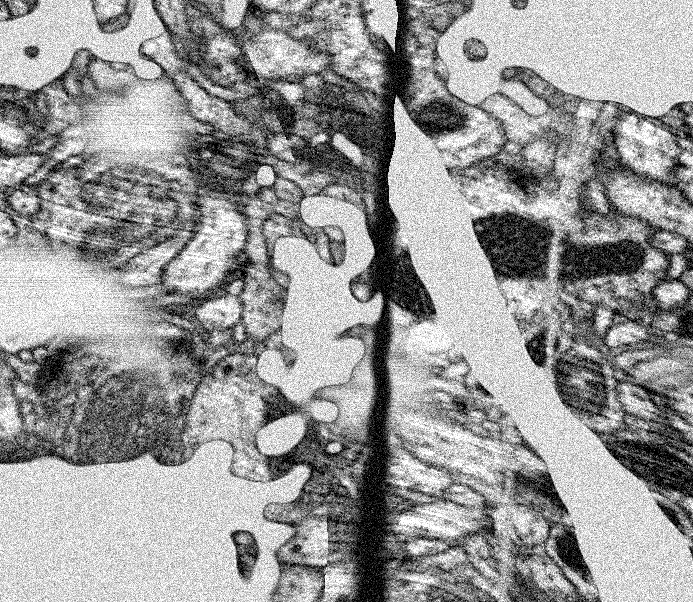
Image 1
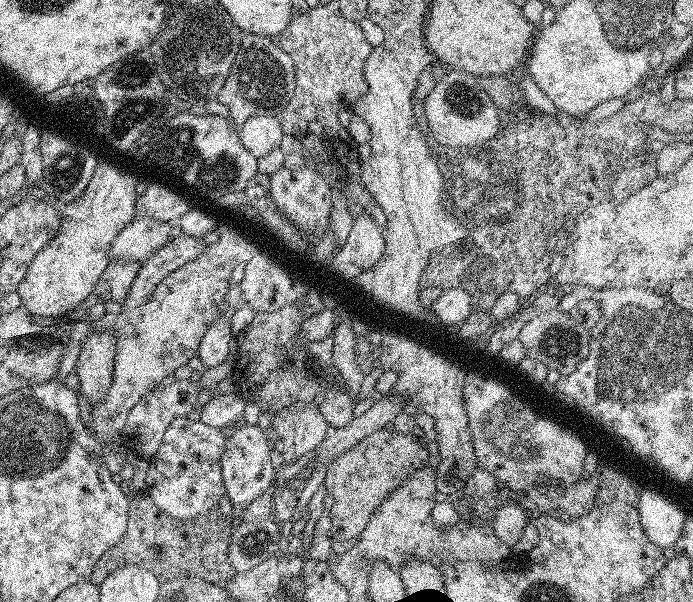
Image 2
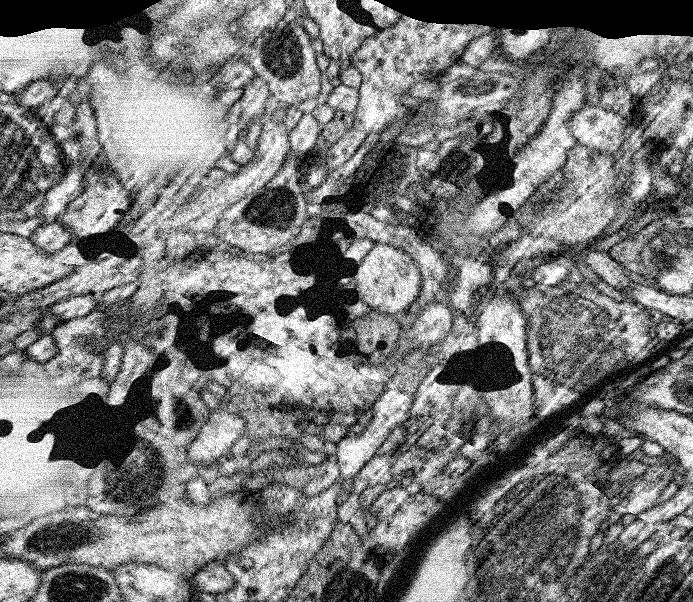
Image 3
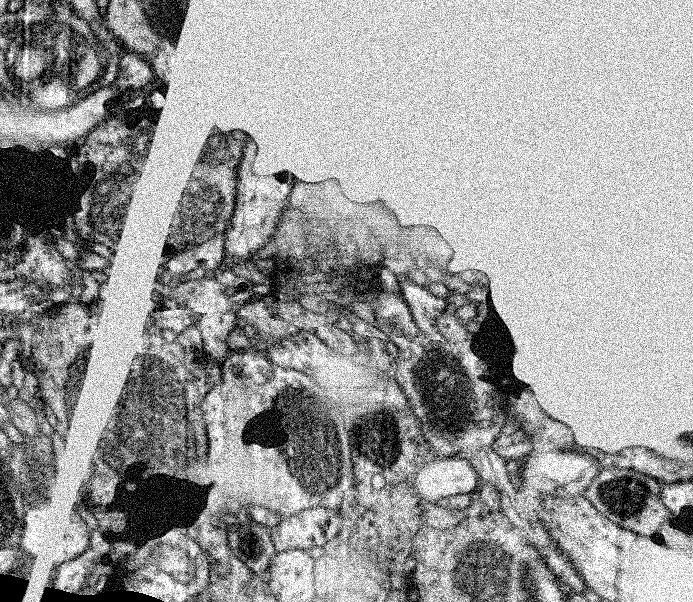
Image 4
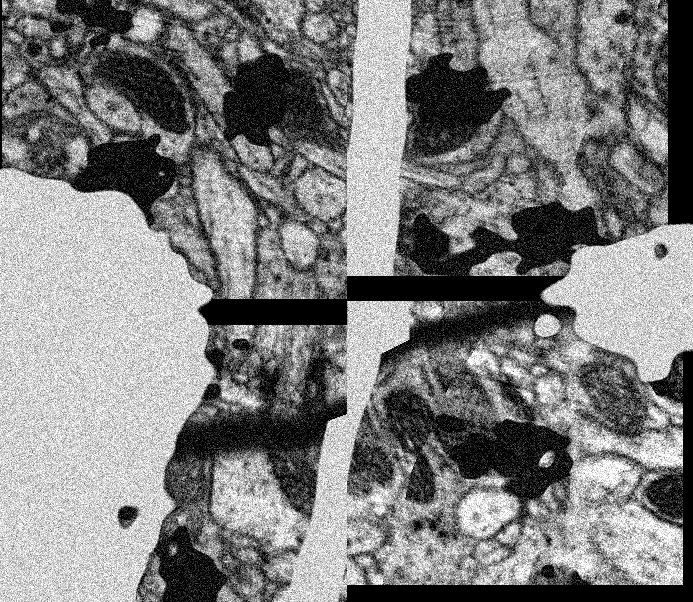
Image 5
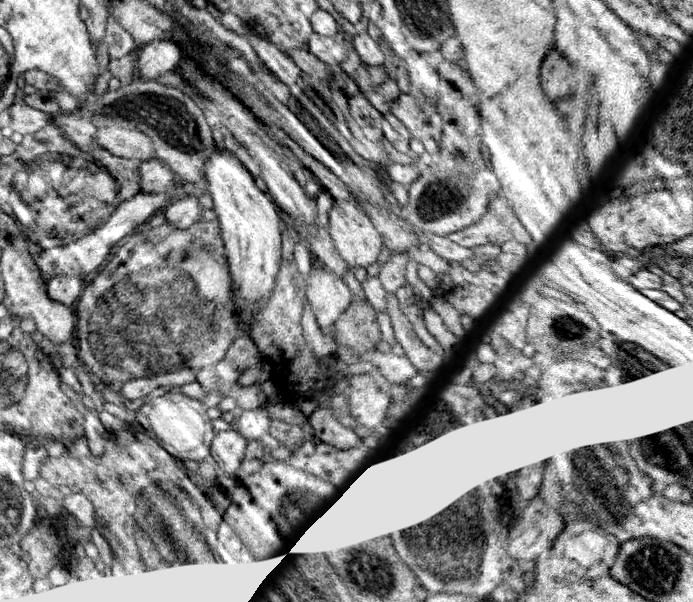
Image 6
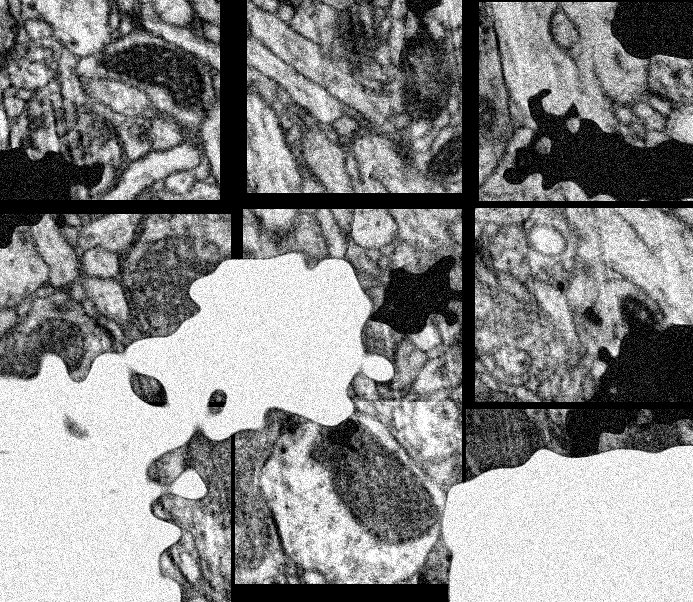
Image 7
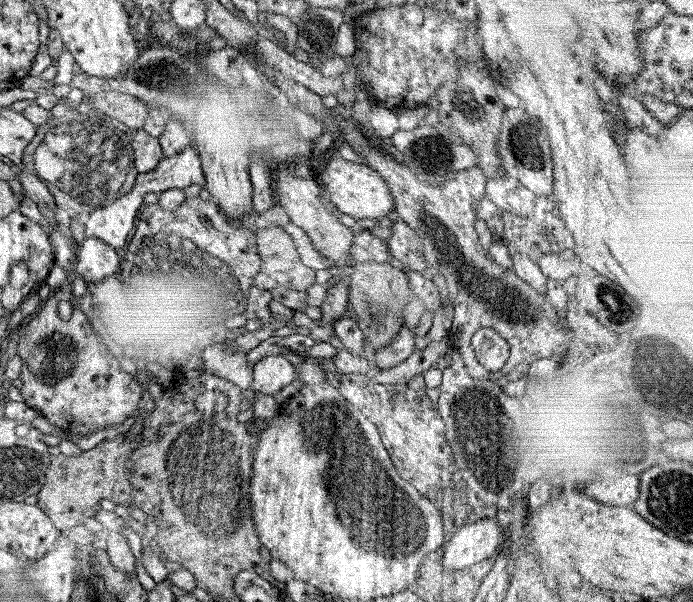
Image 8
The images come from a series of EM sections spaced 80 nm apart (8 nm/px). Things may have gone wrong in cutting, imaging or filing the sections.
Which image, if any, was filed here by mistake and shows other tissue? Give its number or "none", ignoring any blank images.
2

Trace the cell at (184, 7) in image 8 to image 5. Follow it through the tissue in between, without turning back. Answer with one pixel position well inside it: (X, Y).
(143, 26)

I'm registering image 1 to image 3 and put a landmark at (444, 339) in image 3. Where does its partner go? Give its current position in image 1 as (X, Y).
(286, 203)

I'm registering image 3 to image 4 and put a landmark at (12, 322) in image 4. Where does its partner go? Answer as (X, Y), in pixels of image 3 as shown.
(632, 447)

